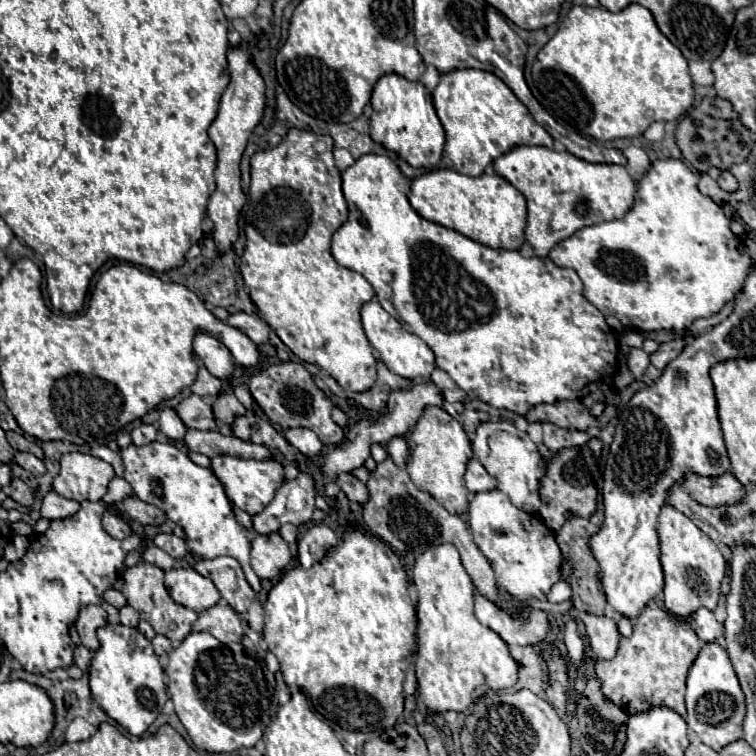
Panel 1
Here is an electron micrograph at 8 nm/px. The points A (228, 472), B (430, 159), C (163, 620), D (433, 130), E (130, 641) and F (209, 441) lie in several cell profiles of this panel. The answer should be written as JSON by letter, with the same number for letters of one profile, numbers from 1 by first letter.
{"A":1,"B":2,"C":3,"D":2,"E":4,"F":5}

